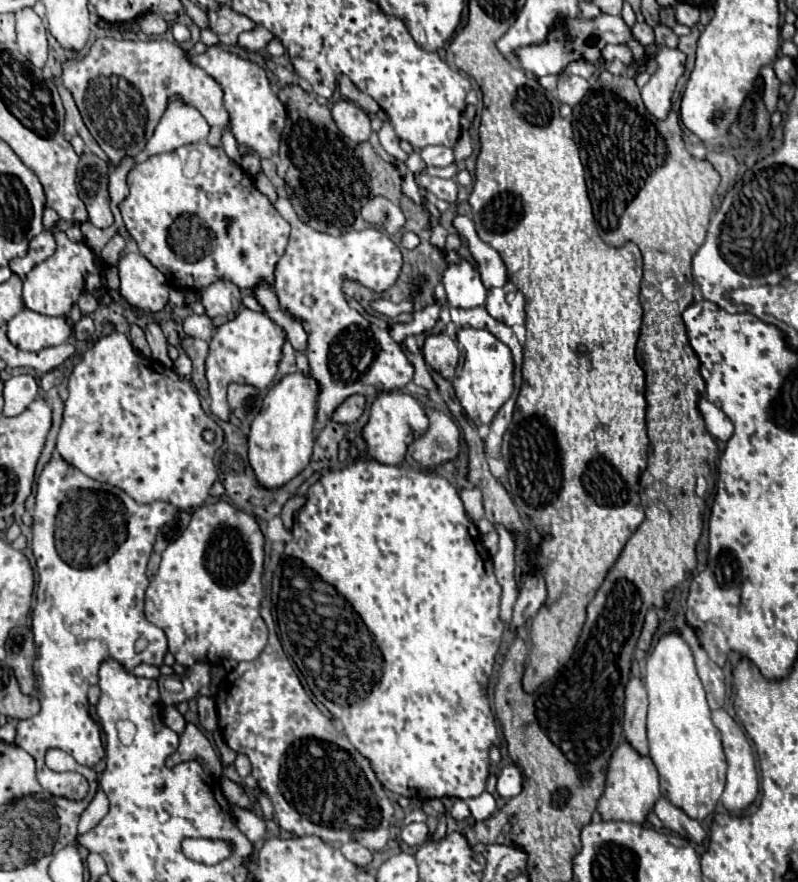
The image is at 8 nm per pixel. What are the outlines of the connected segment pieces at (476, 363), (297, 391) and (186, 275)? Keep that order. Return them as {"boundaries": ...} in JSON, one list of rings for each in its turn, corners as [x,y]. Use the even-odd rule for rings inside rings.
{"boundaries":[[[[459,329],[457,331],[457,343],[461,351],[459,367],[453,377],[453,389],[455,395],[465,411],[465,415],[475,425],[491,423],[495,413],[501,409],[501,405],[511,397],[513,393],[513,357],[505,343],[501,343],[501,351],[497,351],[497,339],[483,329]]],[[[301,371],[285,375],[267,391],[263,407],[249,431],[249,461],[263,487],[281,487],[307,467],[315,443],[313,425],[317,419],[317,393],[319,383]]],[[[205,141],[201,143],[189,143],[189,145],[183,145],[183,147],[177,147],[175,151],[169,151],[169,153],[161,153],[161,155],[153,155],[149,157],[147,161],[143,163],[137,163],[129,175],[127,175],[127,185],[129,185],[129,195],[119,203],[119,211],[121,211],[121,217],[123,217],[123,223],[129,231],[129,235],[137,241],[137,247],[139,251],[167,277],[167,283],[175,289],[199,289],[203,291],[205,287],[209,287],[215,279],[227,279],[227,281],[233,281],[241,291],[245,289],[253,289],[259,279],[267,279],[269,283],[273,283],[273,269],[275,269],[275,263],[281,259],[281,255],[285,253],[285,247],[287,247],[287,239],[289,239],[289,223],[285,219],[281,219],[281,215],[277,215],[277,209],[273,207],[273,203],[253,185],[253,179],[249,177],[249,173],[245,169],[241,169],[237,163],[229,161],[229,157],[225,155],[223,147],[213,147]],[[197,149],[201,153],[201,161],[199,161],[199,169],[193,177],[187,177],[185,175],[185,165],[187,165],[187,159],[189,159],[189,153]]]]}

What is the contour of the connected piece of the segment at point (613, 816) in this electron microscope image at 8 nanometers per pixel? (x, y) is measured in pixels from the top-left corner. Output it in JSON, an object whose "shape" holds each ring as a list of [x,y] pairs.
{"shape":[[[623,743],[615,749],[609,771],[605,793],[597,803],[597,813],[603,821],[627,821],[627,823],[645,823],[647,813],[653,811],[653,805],[661,797],[659,775],[649,757],[641,757],[629,743]]]}

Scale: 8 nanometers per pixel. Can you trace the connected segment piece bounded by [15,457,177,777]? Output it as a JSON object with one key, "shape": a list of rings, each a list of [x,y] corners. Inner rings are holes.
{"shape":[[[51,457],[51,459],[49,459],[49,463],[47,463],[47,465],[45,465],[45,467],[43,467],[43,471],[41,471],[41,475],[39,475],[39,479],[37,479],[37,495],[35,495],[35,499],[37,499],[37,505],[35,505],[35,509],[33,509],[33,554],[34,554],[34,556],[35,556],[35,558],[36,558],[36,571],[37,571],[37,573],[38,573],[38,576],[39,576],[39,578],[38,578],[38,580],[39,580],[39,582],[38,582],[38,583],[37,583],[37,587],[36,587],[36,590],[35,590],[35,604],[34,604],[34,607],[33,607],[33,636],[34,636],[34,642],[35,642],[35,661],[33,661],[33,667],[35,667],[35,675],[37,675],[37,697],[39,697],[39,701],[41,701],[41,711],[39,711],[39,715],[35,715],[35,717],[29,717],[29,719],[21,719],[21,721],[17,721],[17,725],[15,725],[15,731],[17,731],[17,735],[15,735],[15,745],[17,745],[17,747],[21,747],[21,749],[25,749],[25,751],[27,751],[27,753],[29,753],[29,755],[33,755],[33,757],[35,757],[35,763],[36,763],[36,777],[37,777],[37,771],[43,771],[43,769],[45,769],[45,761],[43,761],[43,757],[45,757],[45,751],[47,751],[47,749],[51,749],[51,747],[57,747],[57,749],[63,749],[63,751],[67,751],[67,753],[69,753],[69,755],[73,755],[73,757],[75,757],[75,761],[77,761],[77,763],[81,763],[81,765],[87,765],[87,767],[95,767],[95,765],[97,765],[97,763],[99,763],[99,761],[101,761],[101,759],[103,759],[103,755],[105,755],[105,749],[103,749],[103,741],[101,741],[101,731],[99,731],[99,727],[97,727],[97,723],[95,723],[95,721],[93,721],[93,719],[91,719],[91,717],[89,717],[89,703],[87,703],[87,691],[89,691],[89,687],[91,687],[91,685],[95,685],[95,683],[97,683],[97,671],[99,671],[99,665],[101,665],[101,661],[105,661],[105,659],[117,659],[117,661],[119,661],[119,663],[121,663],[121,665],[123,665],[123,667],[125,667],[125,669],[127,669],[127,671],[131,671],[131,669],[133,669],[133,667],[135,667],[135,665],[139,665],[139,663],[149,663],[149,665],[155,665],[155,667],[161,667],[161,665],[163,665],[163,655],[165,655],[165,653],[167,653],[167,639],[165,639],[165,633],[163,633],[163,631],[161,631],[161,629],[159,629],[159,627],[155,627],[155,625],[153,625],[153,623],[149,623],[149,621],[147,621],[147,619],[145,619],[145,613],[143,613],[143,595],[145,595],[145,589],[147,589],[147,585],[149,585],[149,579],[147,579],[147,575],[145,575],[145,567],[147,567],[147,561],[149,561],[149,555],[151,555],[151,549],[153,549],[153,543],[155,543],[155,535],[157,535],[157,531],[159,531],[159,527],[161,527],[161,525],[165,525],[165,523],[167,523],[167,521],[169,521],[169,519],[173,519],[173,515],[175,515],[175,513],[177,513],[177,509],[175,509],[175,507],[173,507],[173,505],[171,505],[171,503],[149,503],[149,505],[139,505],[139,503],[135,503],[135,501],[133,501],[133,499],[131,499],[131,497],[129,497],[129,495],[125,495],[125,491],[121,491],[121,489],[119,489],[119,487],[113,487],[113,485],[109,485],[109,483],[99,483],[99,481],[95,481],[95,479],[91,479],[91,477],[87,477],[87,475],[83,475],[83,473],[81,473],[81,471],[77,471],[77,469],[75,469],[75,467],[73,467],[73,465],[69,465],[69,463],[65,463],[65,459],[61,459],[61,457]],[[141,639],[145,639],[145,649],[141,649],[141,651],[137,651],[137,641],[141,641]]]}

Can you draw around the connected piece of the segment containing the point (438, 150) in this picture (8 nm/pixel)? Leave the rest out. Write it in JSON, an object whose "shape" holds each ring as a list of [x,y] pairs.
{"shape":[[[429,145],[429,147],[421,149],[421,157],[423,157],[425,163],[431,165],[431,167],[447,167],[447,165],[455,163],[453,149],[443,147],[443,145]]]}

